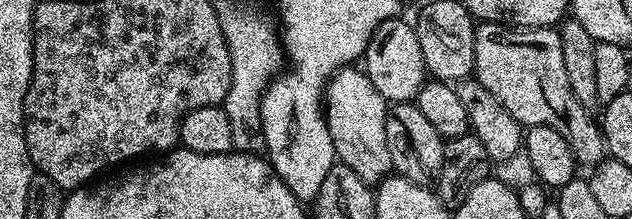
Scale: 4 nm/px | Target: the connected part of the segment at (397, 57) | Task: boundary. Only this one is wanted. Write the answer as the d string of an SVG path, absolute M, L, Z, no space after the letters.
M402 16L390 17L388 21L381 23L381 27L373 31L369 47L361 58L361 65L367 78L389 103L414 102L428 76L425 59L421 55L421 43L417 43L415 26L410 20L408 22L403 20Z

